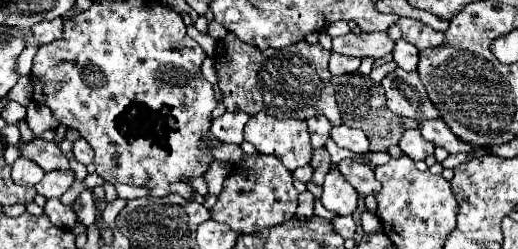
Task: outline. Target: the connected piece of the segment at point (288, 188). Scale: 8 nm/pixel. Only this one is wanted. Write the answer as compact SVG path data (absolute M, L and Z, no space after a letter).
M245 155L245 159L225 179L223 193L219 195L215 207L211 209L211 219L225 223L239 233L257 233L265 227L273 227L273 225L289 221L295 215L295 209L297 209L297 191L291 183L291 171L287 171L283 163L275 159L273 155Z

